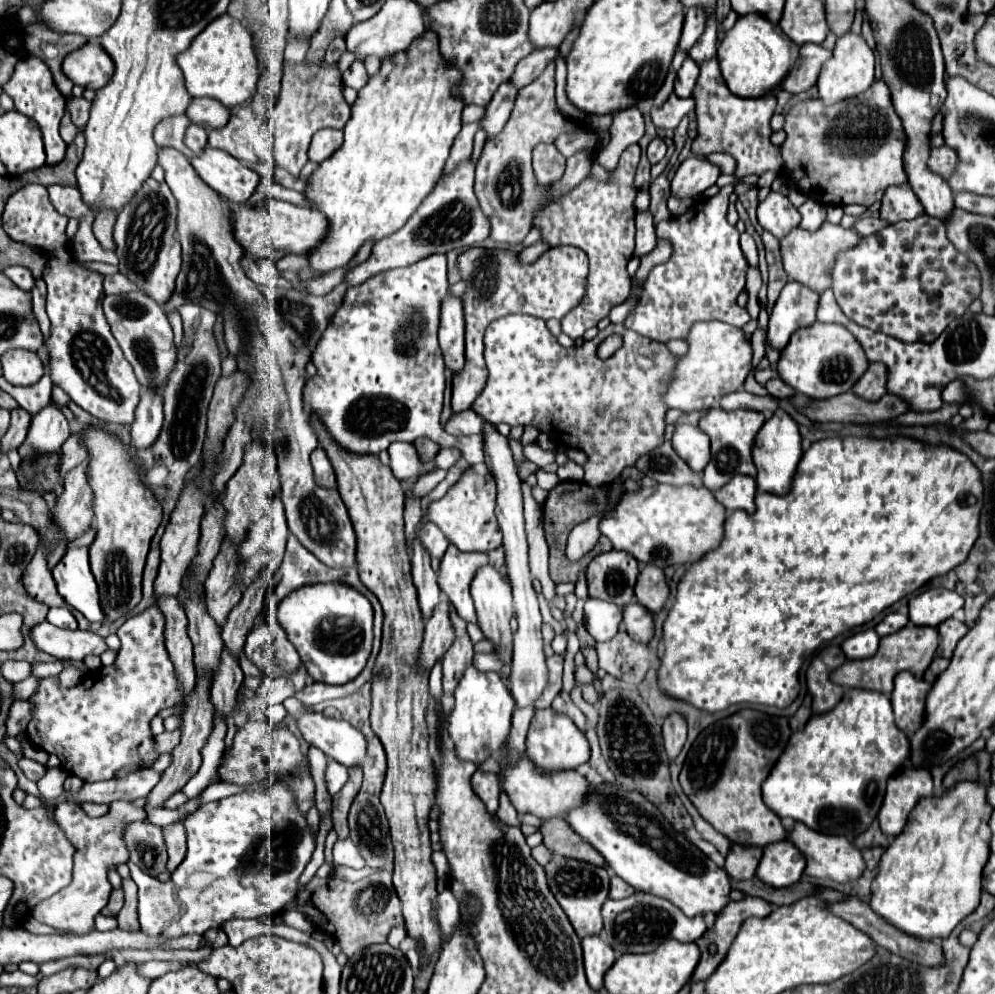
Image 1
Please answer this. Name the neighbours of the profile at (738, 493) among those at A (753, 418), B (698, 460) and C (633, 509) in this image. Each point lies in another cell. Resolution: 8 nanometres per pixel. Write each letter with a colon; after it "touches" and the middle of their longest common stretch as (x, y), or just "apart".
A: touches (732, 478)
B: apart
C: touches (719, 502)

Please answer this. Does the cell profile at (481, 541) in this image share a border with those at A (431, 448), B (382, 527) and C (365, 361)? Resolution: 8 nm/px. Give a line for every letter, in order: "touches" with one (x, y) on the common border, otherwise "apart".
A: apart
B: apart
C: touches (475, 464)

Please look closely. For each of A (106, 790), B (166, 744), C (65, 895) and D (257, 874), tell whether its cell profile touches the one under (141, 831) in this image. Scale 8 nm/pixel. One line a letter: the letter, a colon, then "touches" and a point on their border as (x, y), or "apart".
A: apart
B: apart
C: touches (124, 833)
D: touches (144, 872)

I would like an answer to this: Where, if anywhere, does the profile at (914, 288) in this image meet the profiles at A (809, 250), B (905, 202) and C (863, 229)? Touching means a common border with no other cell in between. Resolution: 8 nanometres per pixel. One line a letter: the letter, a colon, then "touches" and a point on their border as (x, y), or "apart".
A: touches (836, 257)
B: touches (906, 219)
C: touches (876, 232)

